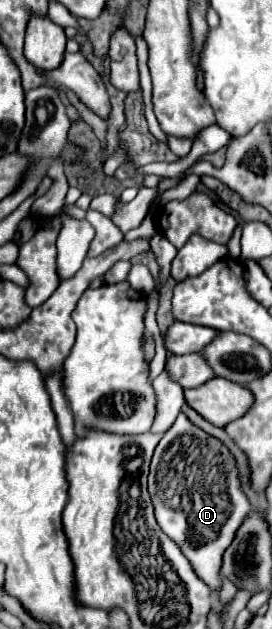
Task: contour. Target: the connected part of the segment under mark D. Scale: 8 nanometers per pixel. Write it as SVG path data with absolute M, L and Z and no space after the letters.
M180 414L154 450L148 492L160 528L184 548L184 556L188 556L194 572L210 588L220 588L218 572L224 548L232 544L238 528L250 512L250 502L238 482L234 456L220 440L208 436Z

